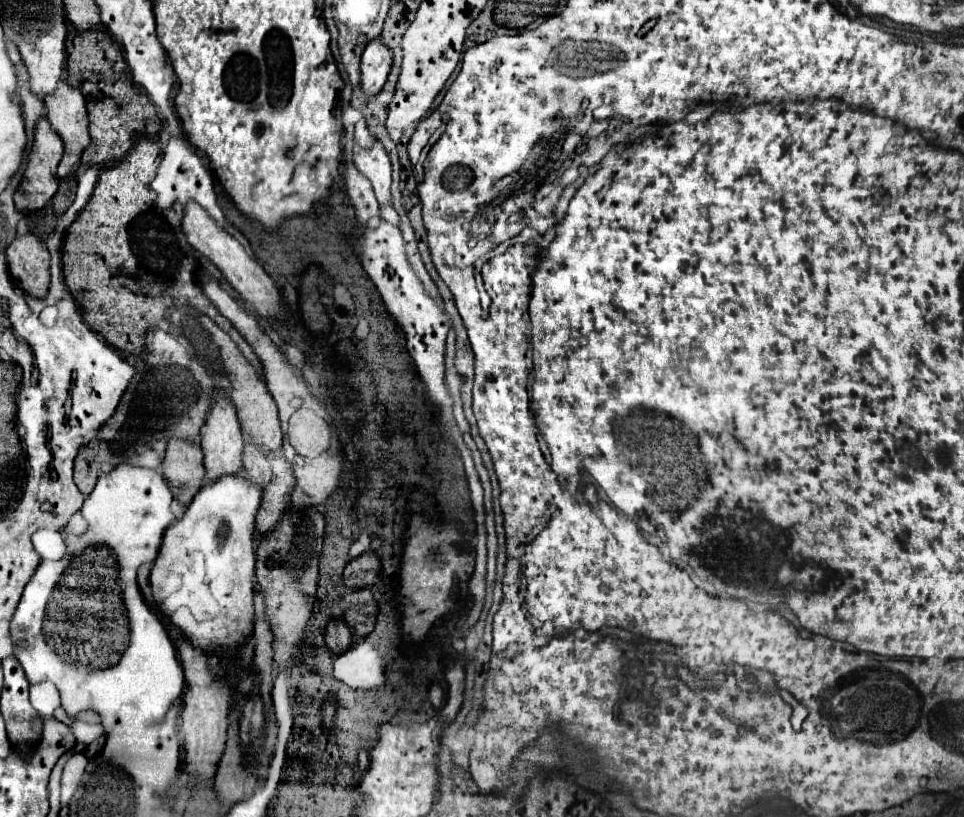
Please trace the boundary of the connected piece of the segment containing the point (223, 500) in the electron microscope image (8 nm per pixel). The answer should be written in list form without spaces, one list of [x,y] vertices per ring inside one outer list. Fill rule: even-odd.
[[[243,473],[241,475],[225,475],[219,481],[205,485],[197,497],[193,499],[193,503],[187,507],[187,511],[183,513],[181,519],[177,519],[163,535],[163,543],[159,549],[159,555],[153,563],[151,575],[149,575],[149,585],[153,591],[153,599],[155,603],[163,609],[163,613],[185,633],[185,637],[189,639],[189,643],[197,643],[197,647],[217,647],[217,655],[221,655],[221,663],[225,663],[225,655],[223,651],[237,647],[237,643],[241,643],[241,639],[245,639],[245,635],[249,635],[249,631],[253,629],[253,589],[255,589],[255,541],[253,541],[253,531],[255,531],[255,515],[261,503],[261,489],[253,487]]]

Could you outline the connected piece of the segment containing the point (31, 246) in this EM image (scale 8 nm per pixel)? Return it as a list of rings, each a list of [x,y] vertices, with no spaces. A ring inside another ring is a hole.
[[[31,233],[15,237],[7,247],[11,279],[29,297],[43,299],[49,291],[49,251]]]

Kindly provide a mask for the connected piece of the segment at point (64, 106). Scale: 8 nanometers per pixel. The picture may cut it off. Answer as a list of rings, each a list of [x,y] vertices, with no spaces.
[[[59,81],[59,87],[55,91],[55,95],[47,95],[43,99],[45,103],[45,109],[47,109],[47,119],[53,127],[53,131],[61,137],[63,141],[63,159],[59,163],[59,179],[65,179],[77,165],[79,165],[79,159],[85,151],[85,147],[89,147],[91,143],[91,137],[89,137],[89,119],[87,119],[87,109],[85,109],[85,97],[81,95],[81,91],[69,87],[65,81]]]

